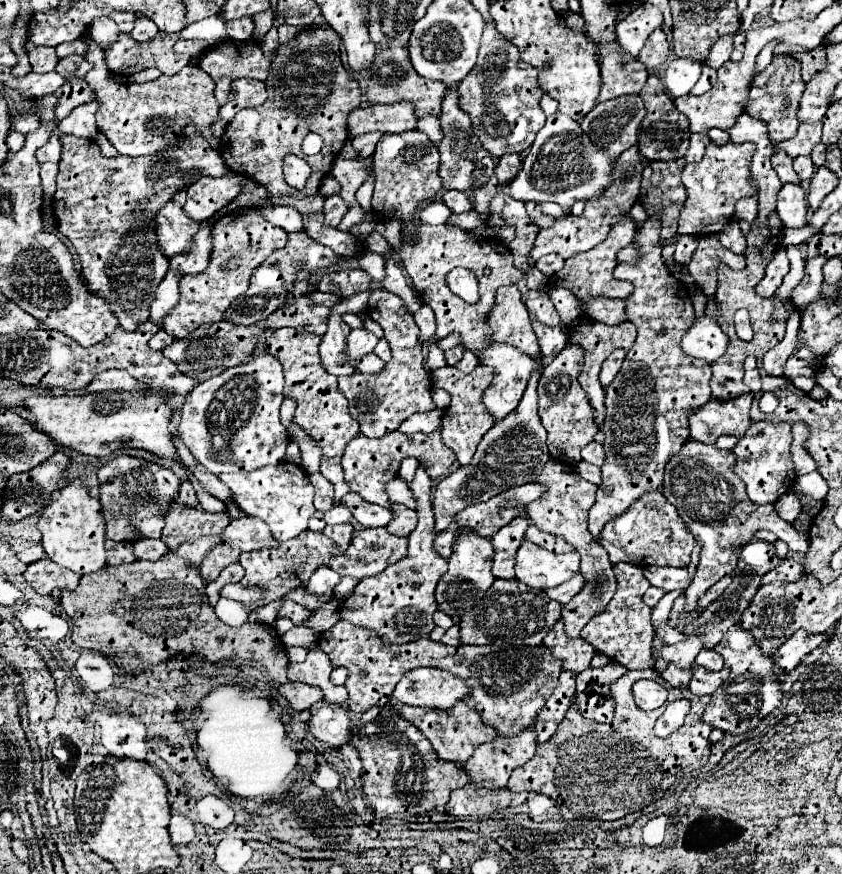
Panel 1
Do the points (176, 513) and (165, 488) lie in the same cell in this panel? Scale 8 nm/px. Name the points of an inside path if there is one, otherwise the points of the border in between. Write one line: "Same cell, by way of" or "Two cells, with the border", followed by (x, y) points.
Two cells, with the border (163, 519), (163, 514), (165, 514), (165, 512), (168, 510), (170, 503), (172, 501), (177, 500)

